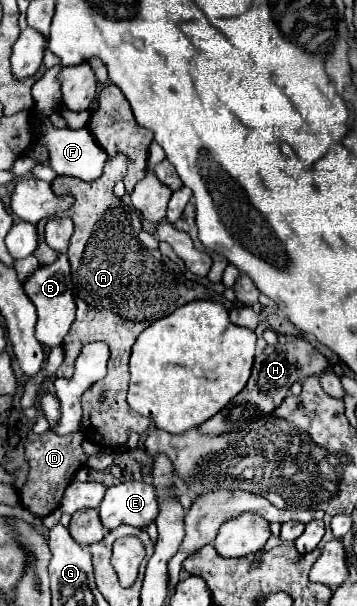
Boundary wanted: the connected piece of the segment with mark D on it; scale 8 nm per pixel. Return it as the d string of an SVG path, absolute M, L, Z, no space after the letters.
M29 431L24 442L24 456L26 462L30 464L28 480L20 490L20 502L26 510L30 510L34 516L48 516L52 514L64 496L64 490L76 476L76 472L86 464L84 450L80 442L84 440L82 432L75 432L69 435L57 435L52 431L47 431L42 435Z

